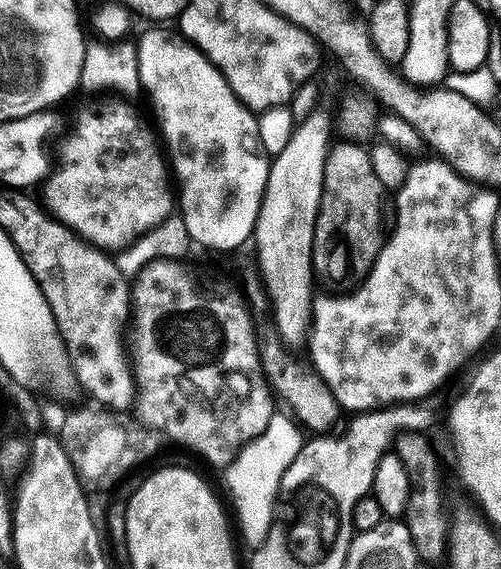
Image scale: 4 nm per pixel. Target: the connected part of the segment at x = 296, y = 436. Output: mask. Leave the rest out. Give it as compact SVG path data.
M275 412L270 415L268 428L242 447L229 466L225 467L226 486L230 489L230 498L238 513L238 526L242 529L243 540L250 548L257 548L268 536L270 525L276 517L280 480L288 464L292 464L300 452L304 441L304 434L301 433L303 431L293 417L285 418L281 412Z

